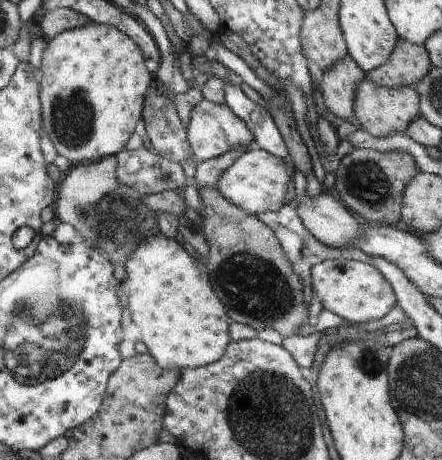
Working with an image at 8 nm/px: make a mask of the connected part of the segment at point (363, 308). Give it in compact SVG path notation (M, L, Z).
M359 260L317 261L311 268L311 285L323 307L351 323L381 319L397 304L395 292L373 264Z

